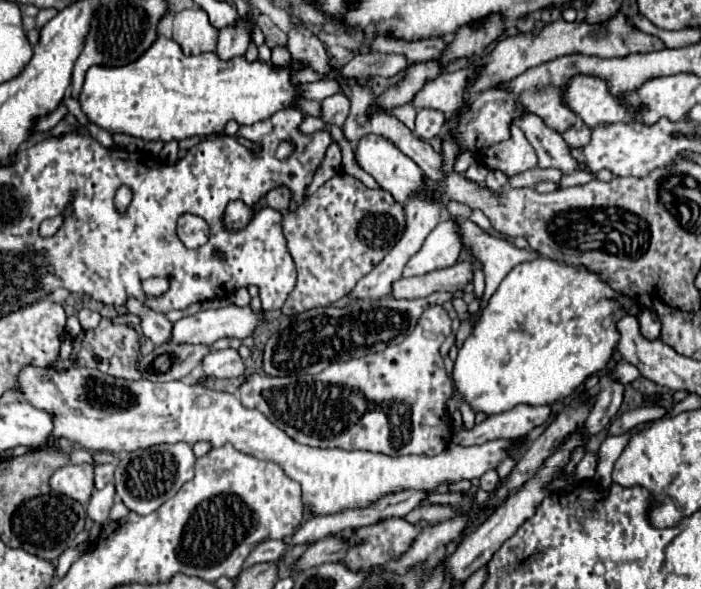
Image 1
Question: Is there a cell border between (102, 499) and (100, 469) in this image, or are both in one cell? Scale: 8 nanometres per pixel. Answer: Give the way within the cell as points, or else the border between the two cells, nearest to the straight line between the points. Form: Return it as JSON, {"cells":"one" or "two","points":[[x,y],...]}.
{"cells":"two","points":[[96,489],[102,490],[109,482],[114,481]]}

